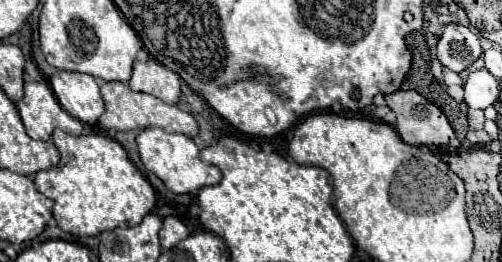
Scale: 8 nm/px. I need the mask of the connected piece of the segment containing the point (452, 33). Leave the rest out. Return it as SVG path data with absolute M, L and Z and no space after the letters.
M445 24L437 42L437 60L445 68L459 74L469 68L481 56L481 52L483 50L475 32L463 24Z

